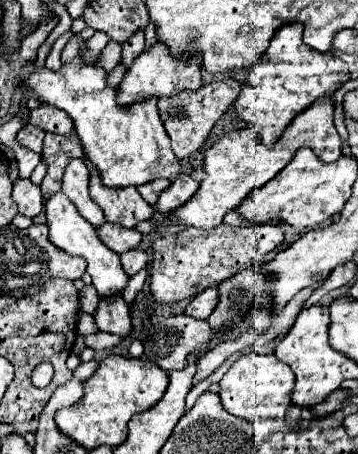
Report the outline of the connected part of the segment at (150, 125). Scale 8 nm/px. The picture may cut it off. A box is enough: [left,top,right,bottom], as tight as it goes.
[20,39,180,187]

